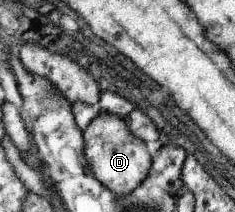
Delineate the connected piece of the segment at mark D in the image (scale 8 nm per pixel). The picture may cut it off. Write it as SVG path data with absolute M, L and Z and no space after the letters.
M99 112L85 129L85 154L91 171L103 185L116 194L130 194L150 173L151 155L142 139L135 137L125 119Z

